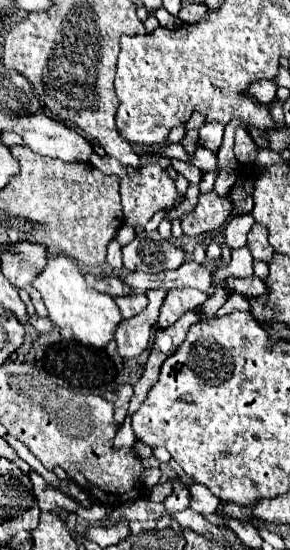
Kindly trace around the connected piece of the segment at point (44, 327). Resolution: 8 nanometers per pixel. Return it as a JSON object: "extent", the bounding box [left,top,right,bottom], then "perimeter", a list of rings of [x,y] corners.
{"extent":[20,290,54,332],"perimeter":[[[20,290],[20,294],[22,294],[22,300],[24,300],[26,308],[28,308],[28,322],[30,322],[38,332],[50,332],[50,330],[54,328],[54,324],[52,324],[48,318],[40,318],[40,316],[34,312],[34,306],[32,306],[32,302],[30,302],[30,296],[26,296],[24,290]]]}

